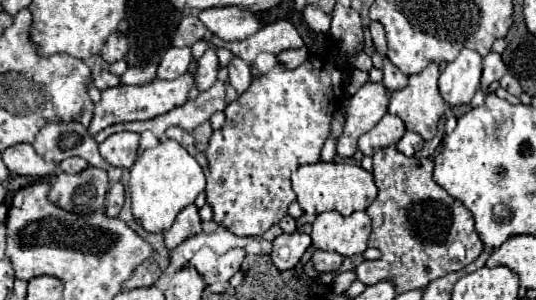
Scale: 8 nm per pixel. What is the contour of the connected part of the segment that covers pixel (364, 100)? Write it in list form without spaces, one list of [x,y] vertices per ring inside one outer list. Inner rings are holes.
[[[365,83],[349,101],[345,101],[347,119],[343,135],[337,141],[337,155],[343,159],[353,157],[357,141],[363,133],[373,129],[387,113],[389,91],[383,83]]]

